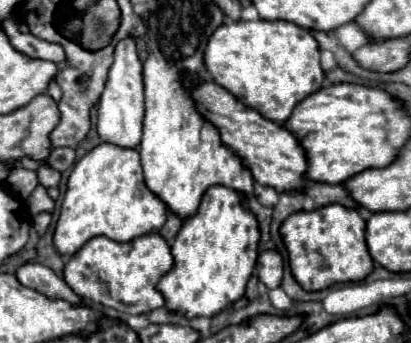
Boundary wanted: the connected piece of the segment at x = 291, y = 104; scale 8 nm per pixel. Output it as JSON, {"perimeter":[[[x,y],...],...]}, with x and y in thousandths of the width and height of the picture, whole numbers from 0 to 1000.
{"perimeter":[[[582,58],[533,76],[499,140],[499,192],[518,239],[674,362],[693,362],[713,315],[771,268],[791,233],[771,117],[752,87],[693,58]]]}

